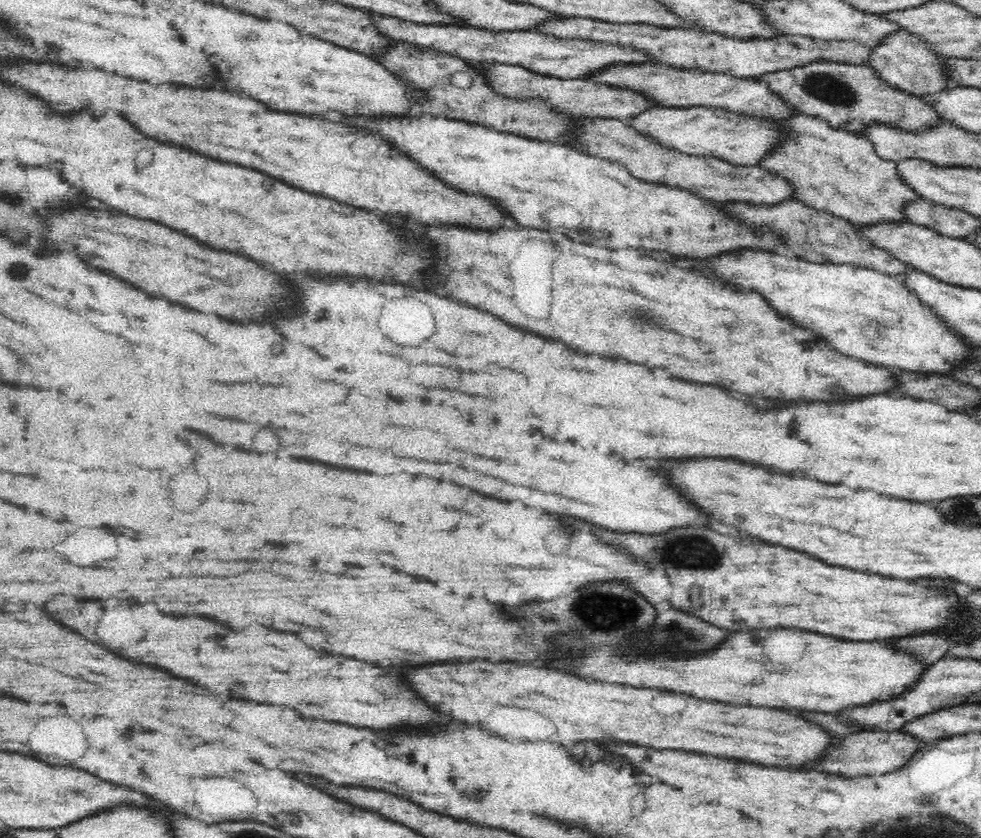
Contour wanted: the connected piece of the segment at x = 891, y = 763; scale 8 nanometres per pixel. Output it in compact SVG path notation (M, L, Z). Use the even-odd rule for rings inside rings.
M864 730L844 736L843 742L836 742L832 748L831 755L828 758L824 758L824 762L812 767L806 767L806 771L828 772L829 774L848 776L848 778L887 774L906 766L925 744L928 743L908 732Z

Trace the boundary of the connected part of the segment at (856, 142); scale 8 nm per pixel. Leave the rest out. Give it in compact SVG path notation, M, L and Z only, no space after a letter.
M797 113L788 121L771 120L787 127L796 135L796 138L784 140L784 144L764 158L758 165L768 167L782 177L788 177L796 189L796 199L824 212L835 214L837 217L845 218L852 225L876 226L876 225L902 225L911 223L907 215L908 206L912 202L922 200L922 195L916 193L902 177L898 170L897 161L889 161L880 158L876 153L875 146L868 137L860 137L844 130L832 128L828 122L819 118L812 118L803 113Z

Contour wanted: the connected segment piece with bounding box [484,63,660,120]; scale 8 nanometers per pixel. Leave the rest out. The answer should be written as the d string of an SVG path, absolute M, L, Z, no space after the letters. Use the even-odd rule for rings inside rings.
M488 63L484 77L492 83L492 87L510 98L542 99L564 113L580 115L590 118L610 118L629 120L640 116L646 110L656 108L660 104L647 94L632 89L608 85L608 83L592 81L590 79L570 79L548 77L521 66Z

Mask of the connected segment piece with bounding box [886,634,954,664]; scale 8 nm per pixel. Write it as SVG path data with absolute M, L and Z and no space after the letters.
M920 634L899 641L886 641L886 644L900 647L903 651L916 655L916 658L932 664L947 654L954 641L945 634Z

